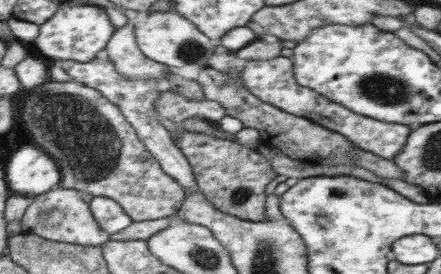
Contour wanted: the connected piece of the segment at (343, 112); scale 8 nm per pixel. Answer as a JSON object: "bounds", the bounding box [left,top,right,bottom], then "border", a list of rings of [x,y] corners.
{"bounds":[241,56,413,160],"border":[[[278,56],[272,59],[247,60],[241,71],[241,79],[244,87],[252,95],[260,98],[274,107],[292,115],[300,116],[319,124],[321,127],[328,127],[329,131],[338,132],[354,141],[356,148],[360,148],[374,155],[383,157],[386,160],[394,159],[406,146],[407,139],[413,131],[412,126],[385,123],[383,120],[372,119],[370,116],[354,113],[343,104],[329,100],[327,96],[320,95],[312,88],[304,87],[298,82],[294,72],[294,60],[289,57]]]}

